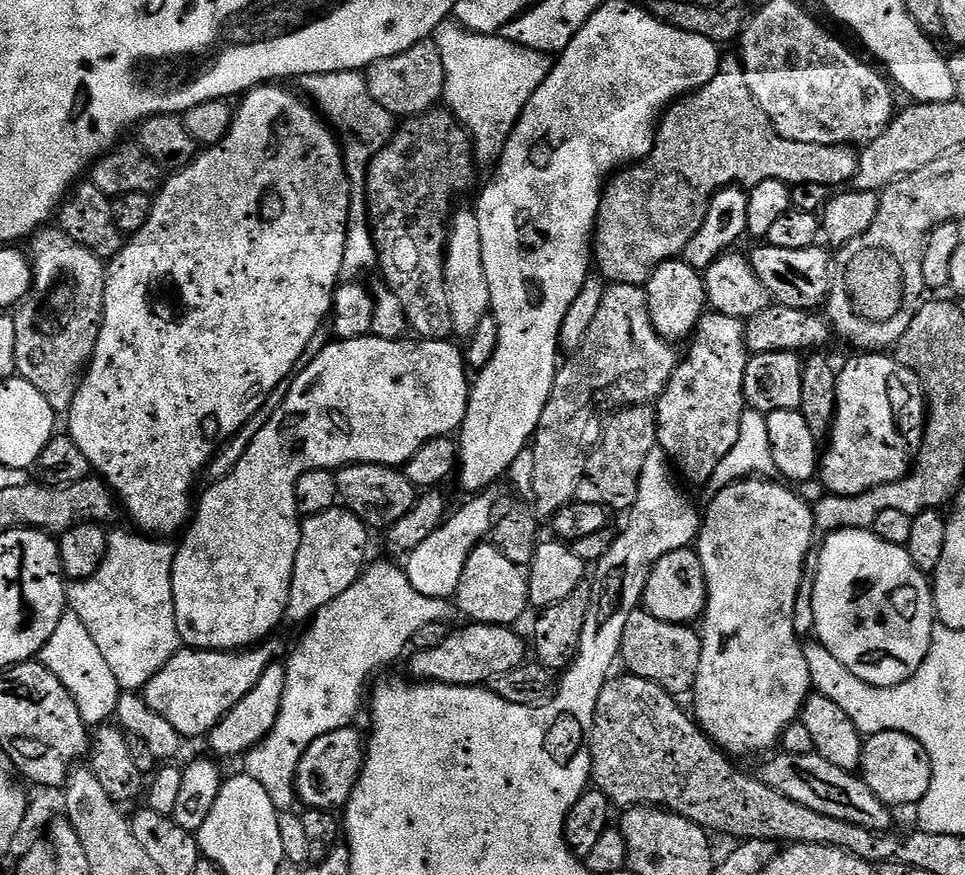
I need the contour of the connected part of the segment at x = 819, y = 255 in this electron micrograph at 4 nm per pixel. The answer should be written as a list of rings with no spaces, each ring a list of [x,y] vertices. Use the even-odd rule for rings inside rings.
[[[765,243],[764,248],[750,252],[754,270],[772,291],[775,303],[805,310],[816,310],[827,301],[834,279],[834,260],[827,247],[813,246],[806,250],[778,250],[778,246]]]

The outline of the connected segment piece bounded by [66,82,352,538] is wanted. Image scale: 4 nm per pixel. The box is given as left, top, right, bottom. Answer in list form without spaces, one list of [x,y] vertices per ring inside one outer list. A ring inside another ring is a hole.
[[[265,82],[265,83],[263,83],[263,84],[261,84],[261,85],[259,85],[259,86],[257,86],[257,87],[255,87],[255,88],[253,88],[253,89],[251,89],[251,90],[249,90],[249,91],[247,91],[247,92],[245,92],[245,93],[243,93],[243,96],[242,96],[242,99],[241,99],[241,100],[240,100],[240,101],[239,101],[239,103],[240,103],[240,102],[241,102],[241,104],[240,104],[240,108],[239,108],[239,104],[238,104],[238,107],[237,107],[237,108],[236,108],[236,109],[235,109],[235,112],[234,112],[234,115],[233,115],[233,118],[232,118],[232,124],[231,124],[231,125],[230,125],[230,126],[229,126],[229,128],[228,128],[228,132],[227,132],[227,134],[225,134],[225,136],[224,136],[224,137],[223,137],[223,138],[222,138],[222,139],[221,139],[221,140],[220,140],[220,142],[219,142],[219,144],[217,144],[217,145],[215,145],[215,146],[208,146],[208,147],[205,147],[205,148],[204,148],[204,149],[203,149],[203,151],[201,151],[201,152],[200,152],[200,153],[199,153],[199,155],[197,155],[197,157],[196,157],[196,159],[195,159],[195,160],[193,160],[193,161],[192,161],[192,163],[191,163],[191,164],[187,164],[187,165],[186,165],[186,166],[185,166],[185,167],[184,167],[184,168],[182,168],[182,169],[179,169],[179,171],[177,171],[177,172],[176,172],[176,173],[175,173],[175,174],[172,174],[172,175],[176,175],[176,176],[172,176],[172,177],[170,177],[170,178],[169,178],[169,180],[168,180],[168,177],[167,177],[167,179],[165,179],[165,180],[164,180],[164,181],[163,181],[163,184],[162,184],[162,187],[161,187],[161,188],[160,188],[160,189],[159,189],[159,191],[157,191],[157,192],[156,192],[156,193],[155,193],[155,196],[154,196],[154,199],[153,199],[153,202],[152,202],[152,213],[151,213],[151,214],[150,214],[150,218],[149,218],[149,219],[148,219],[148,221],[147,221],[147,222],[146,222],[146,226],[142,226],[142,230],[138,230],[138,231],[137,231],[137,232],[136,232],[136,234],[135,234],[135,236],[133,236],[133,237],[131,237],[131,239],[129,239],[129,240],[128,240],[128,241],[127,241],[127,243],[125,243],[125,245],[124,245],[124,247],[123,247],[123,248],[121,248],[121,249],[120,249],[120,253],[118,253],[118,254],[117,254],[117,255],[116,255],[116,257],[114,257],[114,258],[113,258],[113,260],[111,260],[111,262],[110,262],[110,263],[109,263],[109,264],[108,264],[108,265],[107,265],[107,268],[106,268],[106,275],[105,275],[105,277],[104,277],[104,281],[105,281],[105,282],[106,282],[106,290],[105,290],[105,291],[104,291],[104,317],[103,317],[103,318],[102,318],[102,326],[101,326],[101,327],[100,327],[100,333],[99,333],[99,334],[98,334],[98,342],[97,342],[97,343],[96,343],[96,345],[95,345],[95,346],[94,346],[94,354],[93,354],[93,355],[92,355],[92,358],[91,358],[91,360],[89,360],[89,362],[88,362],[88,366],[87,366],[87,369],[86,369],[86,371],[85,371],[85,374],[84,374],[84,379],[83,379],[83,380],[81,380],[81,381],[80,381],[80,385],[79,385],[79,386],[78,386],[78,390],[77,390],[77,391],[76,391],[76,393],[75,393],[75,394],[74,394],[74,402],[73,402],[73,403],[72,403],[72,407],[71,407],[71,408],[69,408],[69,409],[68,409],[68,411],[67,411],[67,413],[66,413],[66,419],[68,419],[68,428],[66,428],[66,432],[67,432],[67,435],[69,435],[69,436],[71,436],[71,438],[72,438],[72,441],[73,441],[73,442],[75,442],[75,444],[76,444],[76,445],[77,445],[77,446],[78,446],[78,450],[82,450],[82,454],[86,454],[86,458],[87,458],[87,459],[88,459],[88,461],[89,461],[89,462],[90,462],[90,463],[92,463],[92,472],[93,472],[93,473],[95,473],[95,475],[96,475],[96,476],[97,476],[97,477],[99,477],[99,479],[101,479],[101,480],[103,480],[103,481],[104,481],[104,483],[105,483],[105,484],[107,484],[107,485],[108,485],[108,487],[109,487],[109,488],[111,488],[111,489],[112,489],[112,491],[113,491],[113,493],[115,493],[115,495],[116,495],[116,496],[117,496],[117,497],[118,497],[118,500],[119,500],[119,503],[120,503],[120,504],[121,504],[121,505],[122,505],[122,508],[123,508],[123,511],[124,511],[124,508],[125,508],[125,510],[126,510],[126,511],[128,511],[128,512],[129,512],[129,514],[130,514],[130,515],[132,515],[132,520],[133,520],[133,522],[134,522],[134,523],[136,523],[136,524],[137,524],[137,525],[136,525],[136,524],[133,524],[133,525],[135,525],[135,527],[136,527],[136,528],[137,528],[137,529],[139,529],[139,531],[140,531],[140,532],[141,532],[141,533],[144,533],[144,534],[151,534],[151,535],[152,535],[152,536],[153,536],[153,537],[156,537],[156,538],[172,538],[172,535],[174,535],[174,534],[175,534],[175,532],[177,532],[177,534],[180,534],[180,533],[183,533],[183,532],[184,532],[184,531],[185,531],[185,528],[186,528],[186,525],[187,525],[187,524],[188,524],[188,523],[189,523],[189,521],[191,521],[191,519],[192,519],[192,517],[193,517],[193,515],[194,515],[194,496],[193,496],[193,500],[192,500],[192,487],[194,487],[194,486],[195,486],[195,484],[196,484],[196,475],[198,475],[198,474],[199,474],[199,472],[200,472],[200,471],[202,471],[202,470],[203,470],[203,468],[204,468],[204,467],[206,467],[206,466],[207,466],[207,464],[208,464],[208,467],[209,467],[209,465],[211,465],[211,464],[212,464],[212,463],[213,463],[213,460],[214,460],[214,457],[215,457],[215,455],[216,455],[216,453],[217,453],[217,451],[218,451],[218,449],[219,449],[219,448],[220,448],[220,447],[221,447],[221,446],[223,446],[223,445],[225,445],[225,444],[227,444],[227,443],[229,443],[229,441],[231,441],[231,439],[232,439],[232,437],[233,437],[233,436],[235,436],[235,435],[236,435],[236,433],[237,433],[237,432],[239,432],[239,430],[240,430],[240,428],[241,428],[241,426],[243,426],[243,425],[244,425],[244,424],[245,424],[245,423],[246,423],[246,422],[247,422],[247,421],[248,421],[248,419],[250,419],[250,417],[252,417],[252,416],[253,416],[253,414],[255,414],[255,413],[256,413],[256,412],[259,412],[259,411],[261,411],[261,409],[263,409],[263,408],[264,408],[264,407],[265,407],[265,405],[267,405],[267,403],[268,403],[268,399],[269,399],[269,398],[270,398],[270,394],[271,394],[271,393],[272,393],[272,391],[274,391],[274,389],[275,389],[275,388],[276,388],[276,387],[277,387],[277,386],[278,386],[278,382],[282,382],[282,381],[283,381],[283,380],[287,380],[287,379],[289,379],[289,377],[291,377],[291,376],[292,376],[292,375],[293,375],[293,373],[295,373],[295,372],[296,372],[296,371],[297,371],[297,366],[296,366],[296,363],[297,363],[297,362],[298,362],[298,358],[302,358],[302,354],[303,354],[303,353],[304,353],[304,351],[305,351],[305,350],[306,350],[306,345],[307,345],[307,344],[309,344],[309,342],[310,342],[310,338],[314,338],[314,334],[318,334],[318,330],[319,330],[319,329],[320,329],[320,328],[322,328],[322,327],[325,327],[325,324],[326,324],[326,321],[327,321],[327,320],[328,320],[328,319],[329,319],[329,316],[330,316],[330,313],[331,313],[331,310],[332,310],[332,298],[333,298],[333,296],[335,296],[335,295],[336,295],[336,290],[337,290],[337,287],[338,287],[338,285],[339,285],[339,284],[340,284],[340,283],[341,283],[341,279],[340,279],[340,271],[341,271],[341,270],[342,270],[342,254],[343,254],[343,253],[344,253],[344,251],[345,251],[345,250],[346,250],[346,234],[347,234],[347,233],[348,233],[348,211],[349,211],[349,210],[350,210],[350,202],[351,202],[351,201],[352,201],[352,186],[351,186],[351,183],[350,183],[350,181],[349,181],[349,178],[348,178],[348,171],[347,171],[347,170],[346,170],[346,169],[344,169],[344,154],[343,154],[343,151],[342,151],[342,149],[341,149],[341,147],[340,147],[340,141],[339,141],[339,139],[338,139],[338,137],[337,137],[337,135],[336,135],[336,133],[335,133],[335,131],[333,131],[333,129],[332,129],[332,128],[331,128],[331,127],[329,127],[329,125],[328,125],[328,124],[327,124],[327,123],[325,123],[325,121],[324,121],[324,120],[323,120],[323,119],[322,119],[322,117],[321,117],[321,115],[320,115],[320,113],[319,113],[319,111],[317,111],[317,109],[316,109],[316,108],[315,108],[315,107],[313,107],[313,105],[312,105],[312,104],[311,104],[311,103],[309,103],[309,101],[308,101],[308,100],[307,100],[307,99],[305,99],[305,97],[304,97],[304,96],[303,96],[303,95],[300,95],[300,94],[297,94],[297,93],[296,93],[296,92],[295,92],[295,91],[293,91],[293,92],[294,92],[294,93],[292,93],[292,92],[291,92],[291,90],[290,90],[290,89],[288,89],[288,88],[284,88],[284,87],[288,87],[288,86],[281,86],[281,85],[280,85],[280,84],[279,84],[279,83],[276,83],[276,82]]]

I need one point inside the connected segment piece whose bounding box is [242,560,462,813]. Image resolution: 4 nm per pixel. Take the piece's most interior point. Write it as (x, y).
(371, 624)

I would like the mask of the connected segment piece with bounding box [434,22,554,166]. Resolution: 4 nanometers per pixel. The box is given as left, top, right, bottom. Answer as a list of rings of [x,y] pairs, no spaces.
[[[455,22],[437,26],[434,42],[446,70],[443,103],[471,136],[477,165],[495,165],[504,153],[522,110],[526,110],[538,86],[542,86],[552,72],[553,57],[510,42],[499,34],[488,36],[472,32]]]

